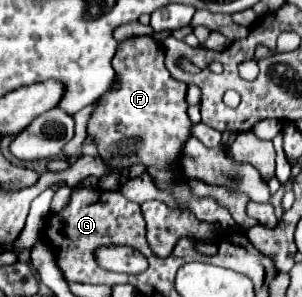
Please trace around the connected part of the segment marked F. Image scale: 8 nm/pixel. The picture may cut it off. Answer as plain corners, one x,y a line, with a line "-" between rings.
150,36
128,38
118,44
118,50
112,58
112,66
118,76
118,88
108,90
98,100
94,100
96,108
86,126
86,132
92,136
92,142
98,150
98,158
110,168
108,174
100,176
98,186
104,190
118,190
120,172
130,164
142,164
152,176
156,188
170,192
178,208
190,210
198,220
220,224
224,232
242,230
242,234
246,234
246,230
234,222
230,212
218,204
216,198
196,196
182,174
182,146
192,134
192,122
186,114
186,84
170,76
164,66
164,58
164,46

